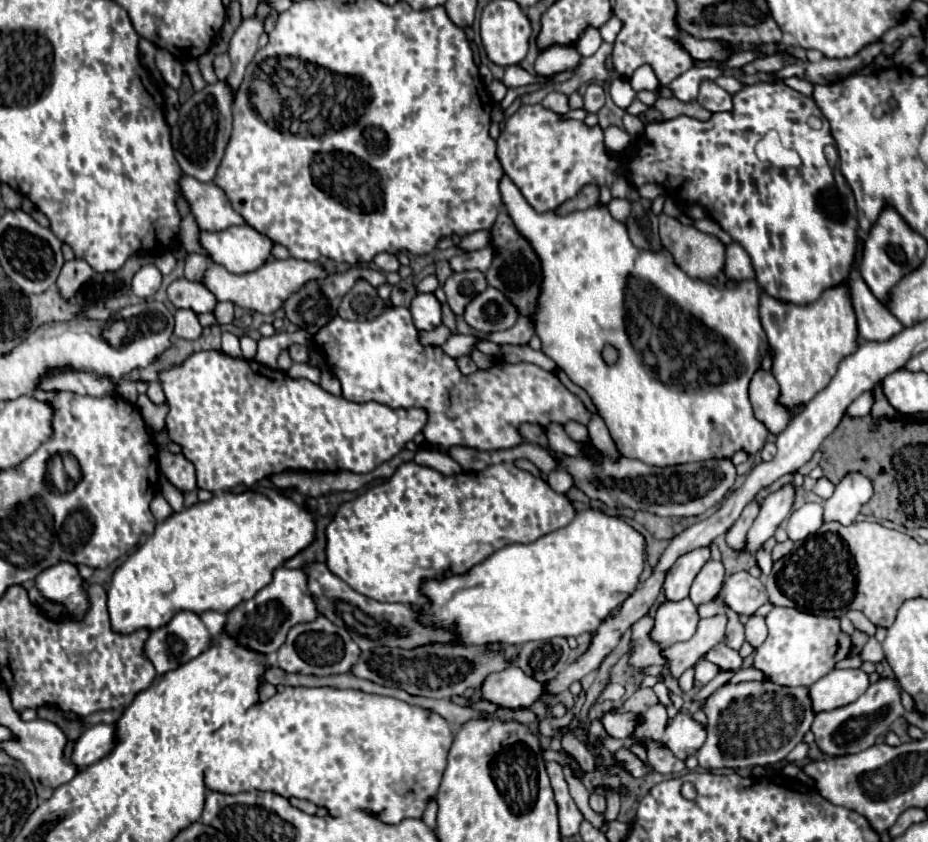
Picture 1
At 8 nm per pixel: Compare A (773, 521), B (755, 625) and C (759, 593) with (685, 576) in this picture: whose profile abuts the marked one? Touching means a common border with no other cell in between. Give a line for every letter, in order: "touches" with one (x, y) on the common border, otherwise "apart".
A: apart
B: apart
C: apart

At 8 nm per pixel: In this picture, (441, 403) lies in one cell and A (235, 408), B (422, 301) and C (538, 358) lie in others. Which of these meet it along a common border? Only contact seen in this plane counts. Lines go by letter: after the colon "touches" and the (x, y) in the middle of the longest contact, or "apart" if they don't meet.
A: touches (389, 406)
B: touches (412, 321)
C: touches (529, 362)

